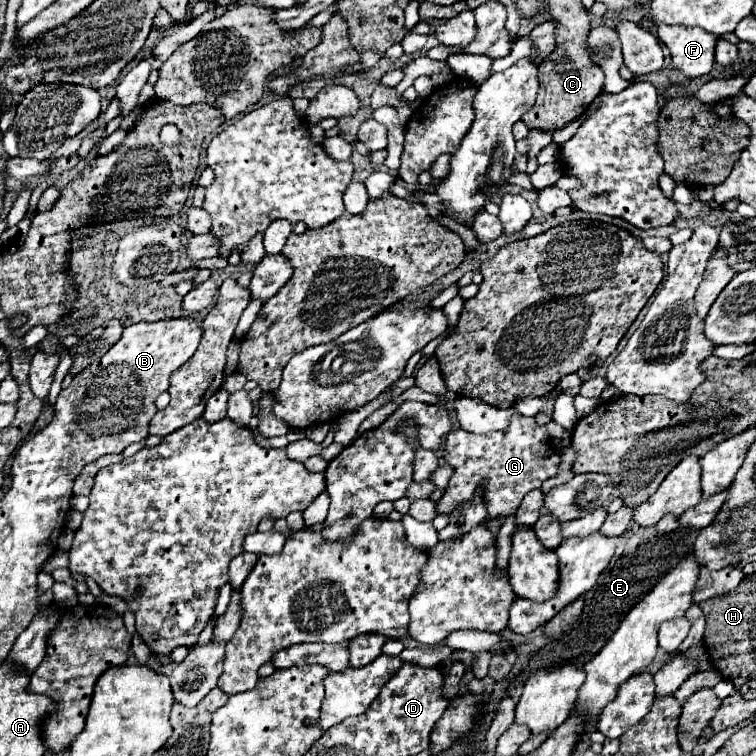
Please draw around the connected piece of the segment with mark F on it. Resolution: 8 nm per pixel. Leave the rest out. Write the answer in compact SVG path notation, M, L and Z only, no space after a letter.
M657 24L657 36L671 50L673 66L685 76L699 78L711 72L719 36L713 36L697 26L669 24Z

